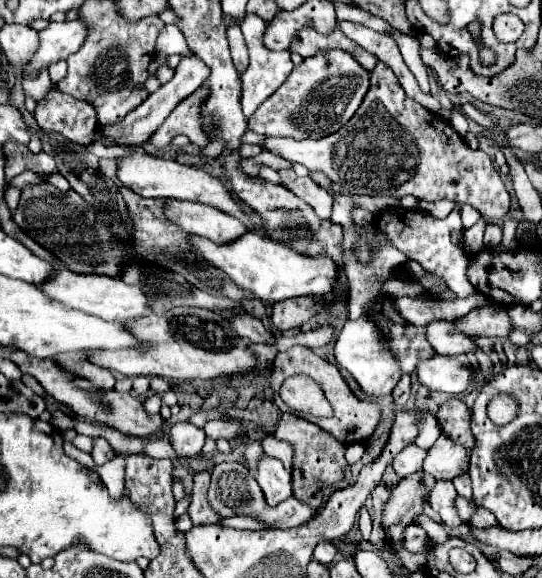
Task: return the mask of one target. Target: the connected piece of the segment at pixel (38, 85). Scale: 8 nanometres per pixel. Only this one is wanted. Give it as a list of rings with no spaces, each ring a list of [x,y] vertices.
[[[43,71],[37,79],[25,79],[25,83],[23,83],[25,95],[31,97],[33,101],[37,101],[37,103],[39,103],[41,99],[45,99],[45,95],[47,95],[47,91],[49,91],[51,87],[53,87],[53,83],[51,83],[47,71]]]

